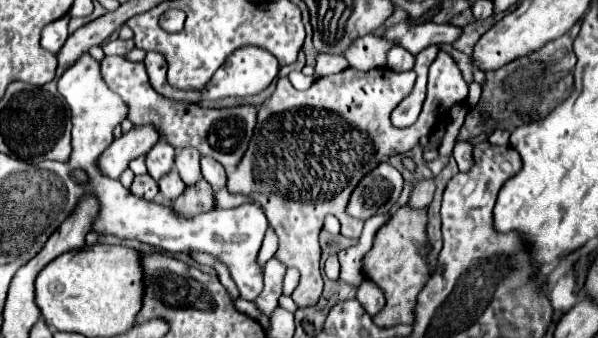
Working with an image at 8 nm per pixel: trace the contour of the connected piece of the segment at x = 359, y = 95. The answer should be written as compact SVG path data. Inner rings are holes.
M440 51L430 65L427 97L420 119L406 129L396 129L390 123L390 113L402 101L404 93L408 93L410 79L412 71L396 73L388 67L356 71L348 67L342 73L320 77L306 91L296 91L282 77L278 79L274 95L258 111L258 125L250 147L240 165L228 175L226 187L230 193L250 197L266 213L270 227L278 235L278 251L274 257L286 267L300 271L300 283L292 293L298 307L314 305L322 293L318 233L324 217L338 217L342 235L358 239L362 221L350 217L346 207L362 177L388 157L410 151L420 137L428 137L448 119L454 105L464 103L468 97L468 83L454 57Z

